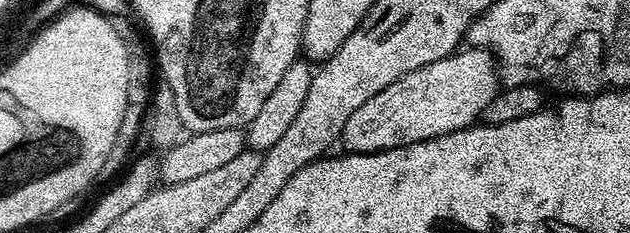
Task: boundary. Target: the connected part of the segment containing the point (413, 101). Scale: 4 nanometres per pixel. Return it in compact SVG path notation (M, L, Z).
M467 46L447 59L404 73L404 77L392 81L388 89L380 89L376 97L364 101L364 105L348 117L348 125L342 130L341 146L346 146L343 148L351 155L371 155L473 127L499 89L498 64L493 55L480 47Z

